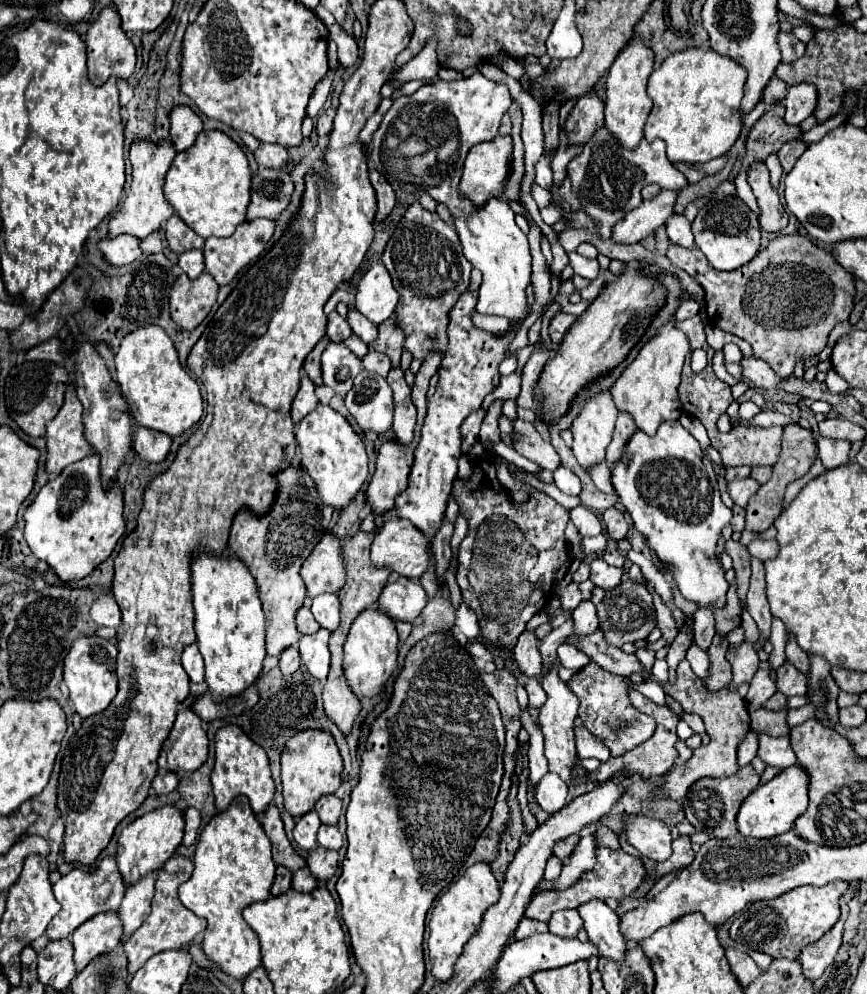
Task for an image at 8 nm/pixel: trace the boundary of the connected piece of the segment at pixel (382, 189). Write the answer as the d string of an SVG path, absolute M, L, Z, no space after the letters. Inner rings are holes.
M375 169L369 171L369 179L371 179L371 185L375 187L375 193L377 193L377 215L375 215L375 221L381 223L395 207L395 193L391 189L391 185L385 181L385 177L381 177Z

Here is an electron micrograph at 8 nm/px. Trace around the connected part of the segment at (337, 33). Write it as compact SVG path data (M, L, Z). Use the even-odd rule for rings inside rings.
M339 23L329 27L329 39L333 39L337 43L337 55L339 55L339 63L341 67L351 67L359 61L359 45L357 39L347 33Z

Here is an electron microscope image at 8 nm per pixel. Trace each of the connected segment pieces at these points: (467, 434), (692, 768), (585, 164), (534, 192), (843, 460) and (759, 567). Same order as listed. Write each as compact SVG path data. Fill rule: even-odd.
M479 409L479 411L471 413L471 415L463 421L463 425L461 425L461 435L463 435L463 453L467 453L467 449L477 441L477 435L479 435L479 427L481 427L483 415L485 415L485 411Z
M679 663L675 683L667 681L662 684L662 687L665 689L667 697L681 703L683 711L697 713L703 719L705 731L711 737L709 745L695 749L693 757L687 763L683 763L679 769L675 765L669 771L669 775L665 777L661 789L659 789L659 793L681 801L695 781L699 781L703 777L723 779L723 777L731 777L731 775L737 773L737 769L739 769L737 747L747 737L747 733L751 731L751 719L749 719L749 713L747 713L747 703L745 703L745 699L739 697L739 693L729 693L727 689L721 689L721 691L715 691L715 693L707 691L707 695L705 695L705 687L703 687L703 683L699 683L699 677L695 677L689 663Z
M601 127L585 145L583 153L575 157L567 165L567 173L573 179L573 189L581 203L585 203L585 211L601 223L601 237L609 239L613 225L629 213L629 203L639 203L639 193L645 185L657 183L661 189L681 191L689 185L687 177L673 167L673 163L665 155L665 143L661 139L647 143L645 139L639 143L635 151L623 149L605 127Z
M533 183L533 185L531 185L531 197L535 199L535 203L537 203L539 207L549 205L549 191L547 191L547 189L543 189L543 187L539 187L537 183Z
M817 437L817 443L819 443L819 459L825 465L825 469L835 469L849 463L849 451L851 451L849 441Z
M751 557L751 567L753 567L753 573L751 573L751 587L747 593L747 607L761 631L761 639L757 643L757 647L761 647L763 641L769 637L773 615L769 611L769 603L765 597L765 563L761 559Z

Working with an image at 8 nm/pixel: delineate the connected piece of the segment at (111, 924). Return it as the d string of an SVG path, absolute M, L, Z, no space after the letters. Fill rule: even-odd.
M101 913L89 919L89 923L83 923L73 931L71 941L75 945L75 965L77 971L85 969L87 963L91 963L95 957L115 951L119 947L121 939L121 921L117 913Z

